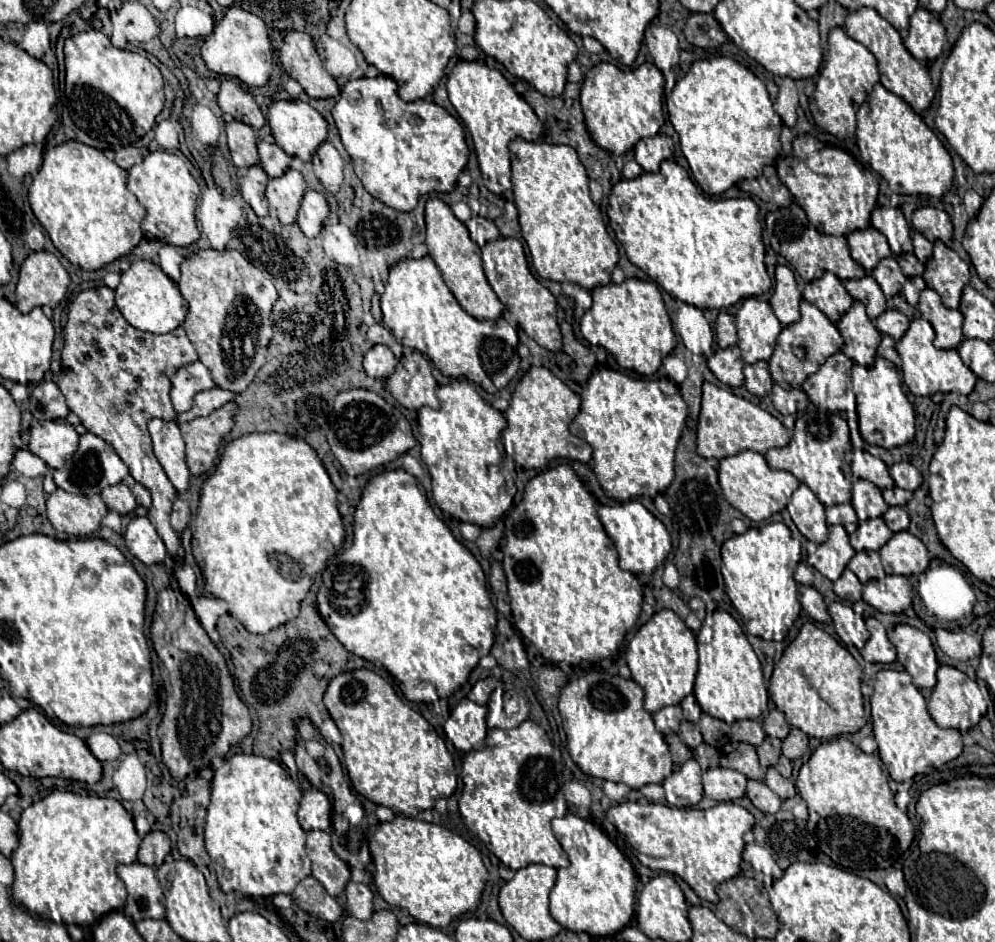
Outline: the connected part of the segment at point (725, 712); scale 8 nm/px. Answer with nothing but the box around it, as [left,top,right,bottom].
[695,613,768,725]

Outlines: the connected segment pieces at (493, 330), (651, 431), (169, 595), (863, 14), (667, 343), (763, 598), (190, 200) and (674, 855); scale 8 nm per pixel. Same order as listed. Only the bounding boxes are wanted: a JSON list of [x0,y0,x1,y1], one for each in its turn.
[[381,255,519,393],[569,367,687,501],[151,587,251,781],[845,7,935,113],[581,277,675,375],[721,523,801,641],[127,151,199,247],[607,801,755,903]]

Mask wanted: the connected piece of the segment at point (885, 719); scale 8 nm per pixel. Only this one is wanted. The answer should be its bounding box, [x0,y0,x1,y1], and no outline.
[871,669,963,781]

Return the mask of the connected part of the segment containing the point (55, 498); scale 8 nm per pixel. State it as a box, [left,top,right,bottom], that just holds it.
[47,489,107,537]

